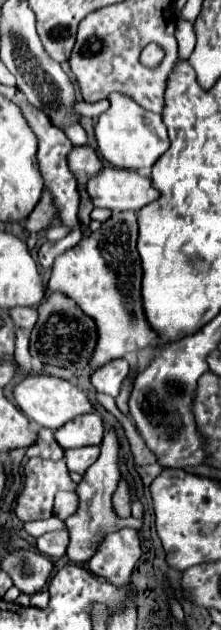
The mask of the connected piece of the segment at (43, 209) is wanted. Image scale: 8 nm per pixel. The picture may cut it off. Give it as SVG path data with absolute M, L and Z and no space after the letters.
M43 193L41 199L39 199L39 203L35 205L33 213L27 217L27 221L21 221L21 225L29 233L39 233L51 221L55 221L55 209L51 209L51 197L47 197L47 193Z

